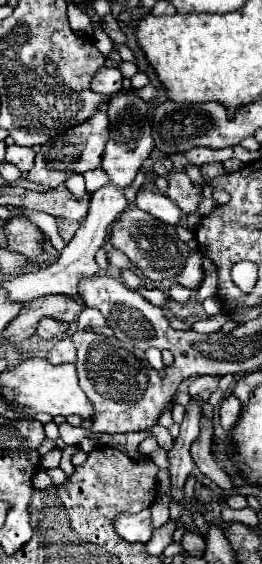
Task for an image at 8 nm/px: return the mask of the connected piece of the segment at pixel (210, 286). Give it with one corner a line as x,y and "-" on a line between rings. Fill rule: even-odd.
208,257
202,259
202,267
204,267
204,283
196,293
198,301
204,301
206,297
218,293
218,267

